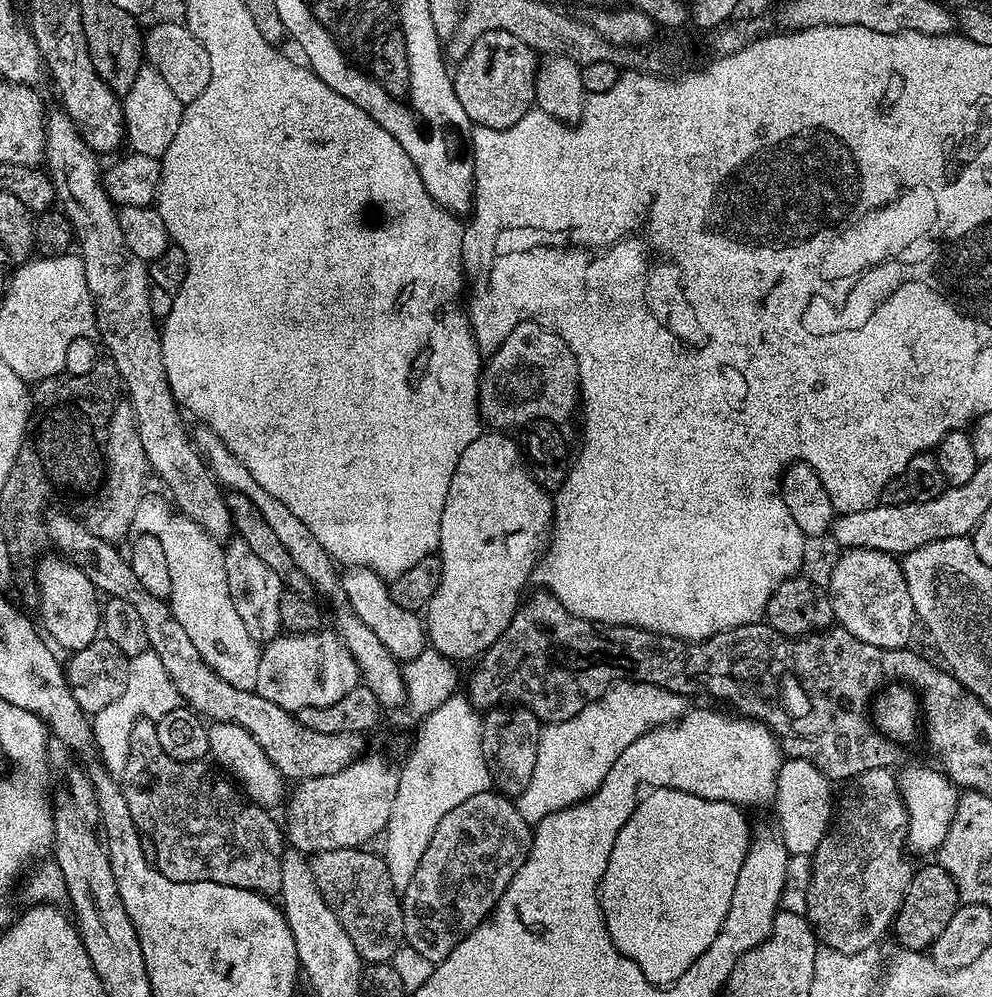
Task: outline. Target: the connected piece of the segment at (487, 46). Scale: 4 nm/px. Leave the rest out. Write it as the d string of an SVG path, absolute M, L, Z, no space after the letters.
M504 28L490 30L482 34L470 46L466 55L454 68L452 85L462 110L481 128L502 130L514 126L518 118L531 112L536 102L536 69L538 53L535 48L526 46L522 38L506 34Z

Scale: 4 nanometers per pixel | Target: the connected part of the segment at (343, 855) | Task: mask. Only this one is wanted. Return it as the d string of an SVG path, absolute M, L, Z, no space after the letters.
M363 847L339 848L317 852L311 857L312 873L326 906L334 910L338 922L352 936L361 961L387 964L399 950L404 938L404 906L401 893L390 882L383 855L364 852Z

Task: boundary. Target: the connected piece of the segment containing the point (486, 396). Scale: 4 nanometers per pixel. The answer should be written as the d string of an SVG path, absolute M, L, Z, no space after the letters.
M524 320L487 357L480 373L480 414L485 425L512 430L535 420L565 422L579 405L577 359L558 334L533 320Z

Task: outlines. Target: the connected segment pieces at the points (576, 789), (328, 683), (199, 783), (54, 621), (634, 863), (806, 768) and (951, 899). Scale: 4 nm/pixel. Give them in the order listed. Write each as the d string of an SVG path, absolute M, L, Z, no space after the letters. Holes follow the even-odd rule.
M636 680L616 682L600 699L587 704L574 718L566 718L557 724L544 724L540 729L538 762L534 762L534 778L530 786L522 790L515 801L516 809L531 825L563 808L582 802L593 796L602 786L610 766L642 734L651 728L661 728L673 720L679 720L686 711L685 697L654 684Z
M324 631L281 634L263 645L255 692L293 714L307 708L325 708L338 702L338 698L346 698L361 683L360 671L335 631Z
M155 720L134 722L134 730L130 730L130 754L122 773L122 787L137 829L147 839L148 836L152 839L151 851L156 869L174 882L218 882L222 886L262 889L263 895L275 897L282 886L280 858L286 847L281 825L280 828L276 825L267 807L249 800L231 779L225 778L215 767L207 768L206 765L199 760L178 762L170 758L158 743Z
M60 554L48 555L41 555L35 565L36 588L40 591L39 623L42 628L44 623L43 631L57 649L65 648L65 653L71 654L90 646L90 642L97 640L101 631L102 600L96 585L90 582L90 578L86 578L86 574L82 574L77 564L73 564Z
M673 788L651 789L641 799L630 818L624 818L620 838L610 866L620 870L608 870L604 884L604 904L610 920L612 940L639 960L652 980L666 981L678 977L687 969L697 952L718 934L719 925L725 921L730 908L738 873L742 868L751 844L752 829L745 812L739 805L727 800L698 798ZM640 860L646 871L640 877Z
M785 759L780 765L776 783L776 816L780 819L778 835L786 850L794 856L811 856L824 835L834 815L834 796L828 777L823 776L816 767L805 760Z
M932 862L925 868L917 867L912 873L912 881L900 903L900 910L894 921L895 943L901 948L909 948L912 952L924 952L936 939L950 918L954 918L957 908L962 901L956 890L954 878L938 862Z

